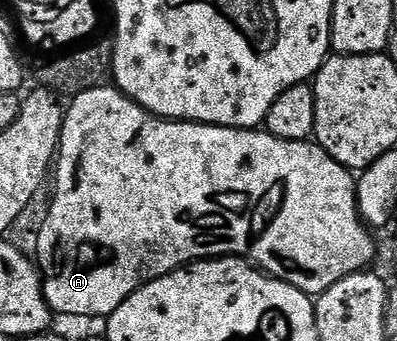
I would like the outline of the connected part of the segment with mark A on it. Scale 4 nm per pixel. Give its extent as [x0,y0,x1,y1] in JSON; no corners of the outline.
[36,84,374,319]

